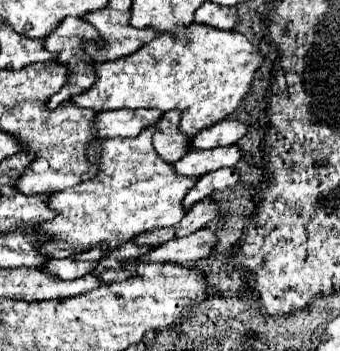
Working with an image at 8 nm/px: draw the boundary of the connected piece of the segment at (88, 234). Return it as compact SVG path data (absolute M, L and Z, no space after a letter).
M152 125L134 139L100 139L90 145L88 157L100 167L96 179L50 195L50 207L58 211L58 217L46 221L46 225L36 225L34 229L22 227L22 231L52 235L52 241L42 245L44 253L50 253L50 257L68 257L100 243L108 243L110 249L116 249L120 243L130 241L152 227L176 225L186 215L182 201L200 177L178 175L174 165L162 161L152 145L154 133L156 129Z

